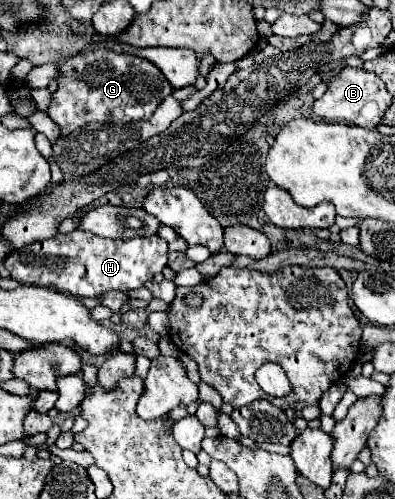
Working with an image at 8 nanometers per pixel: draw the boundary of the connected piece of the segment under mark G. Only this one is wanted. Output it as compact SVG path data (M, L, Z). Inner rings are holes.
M110 49L84 51L60 65L58 91L52 95L48 115L60 125L62 135L90 121L140 121L150 119L158 103L174 89L162 71L148 59Z

